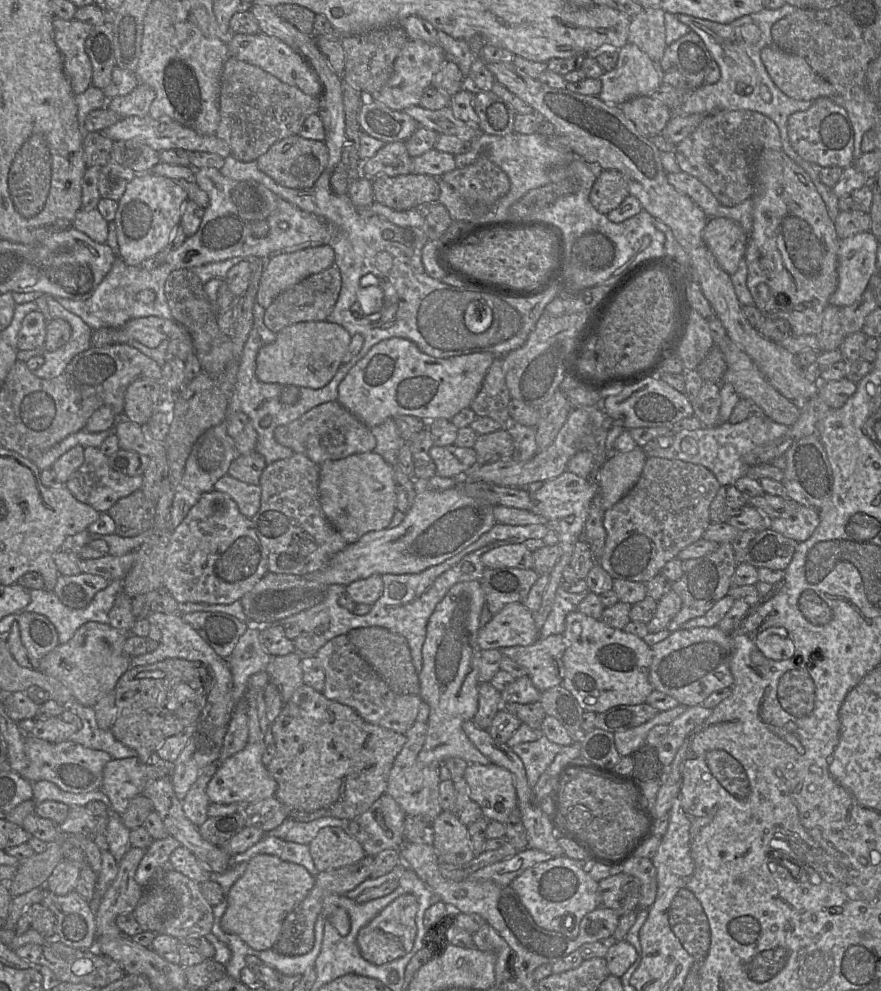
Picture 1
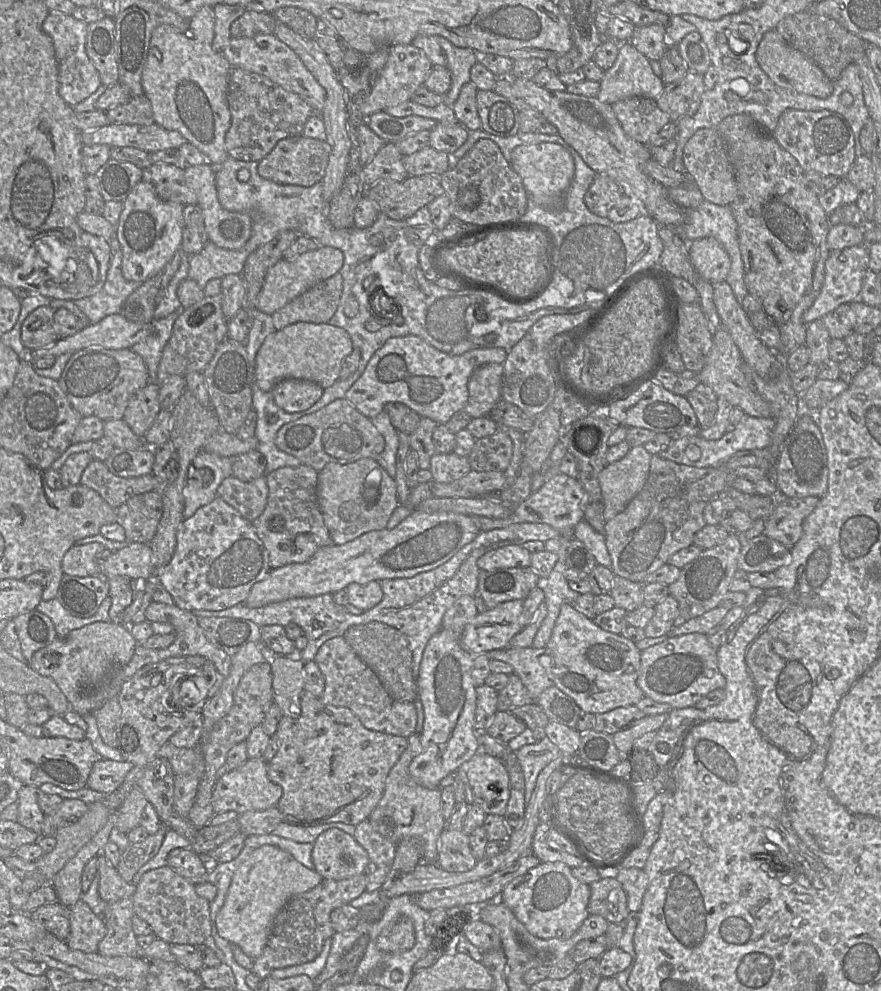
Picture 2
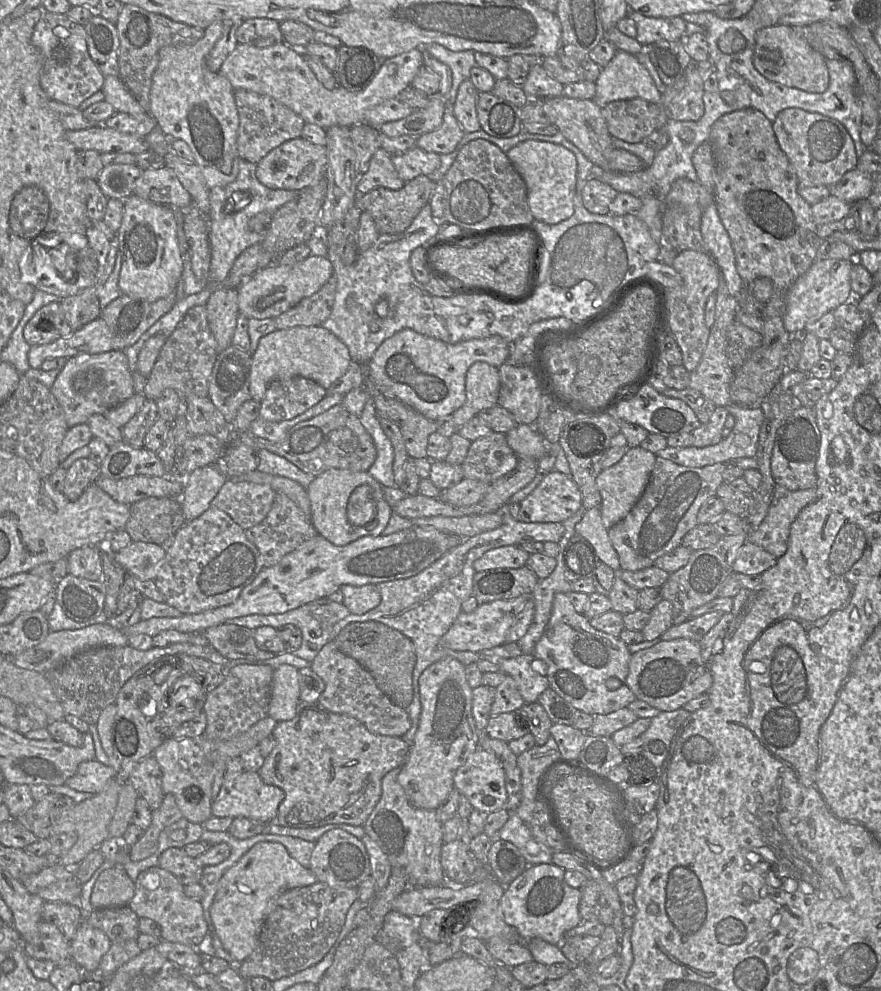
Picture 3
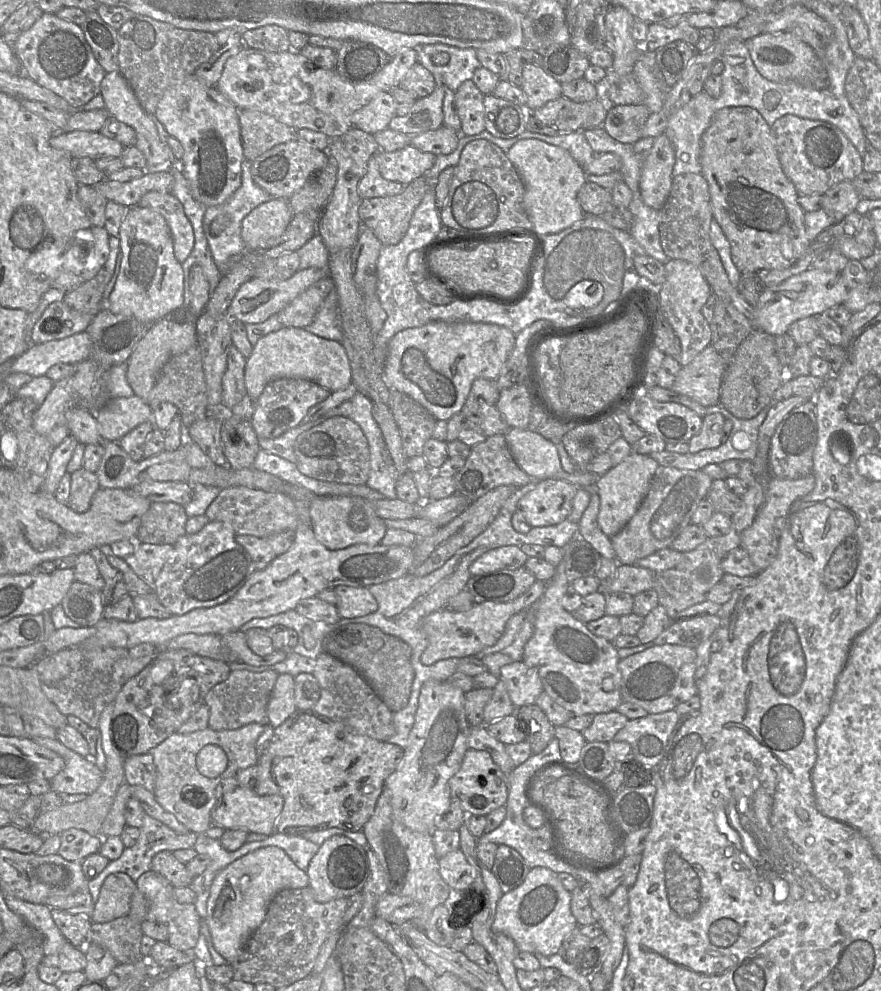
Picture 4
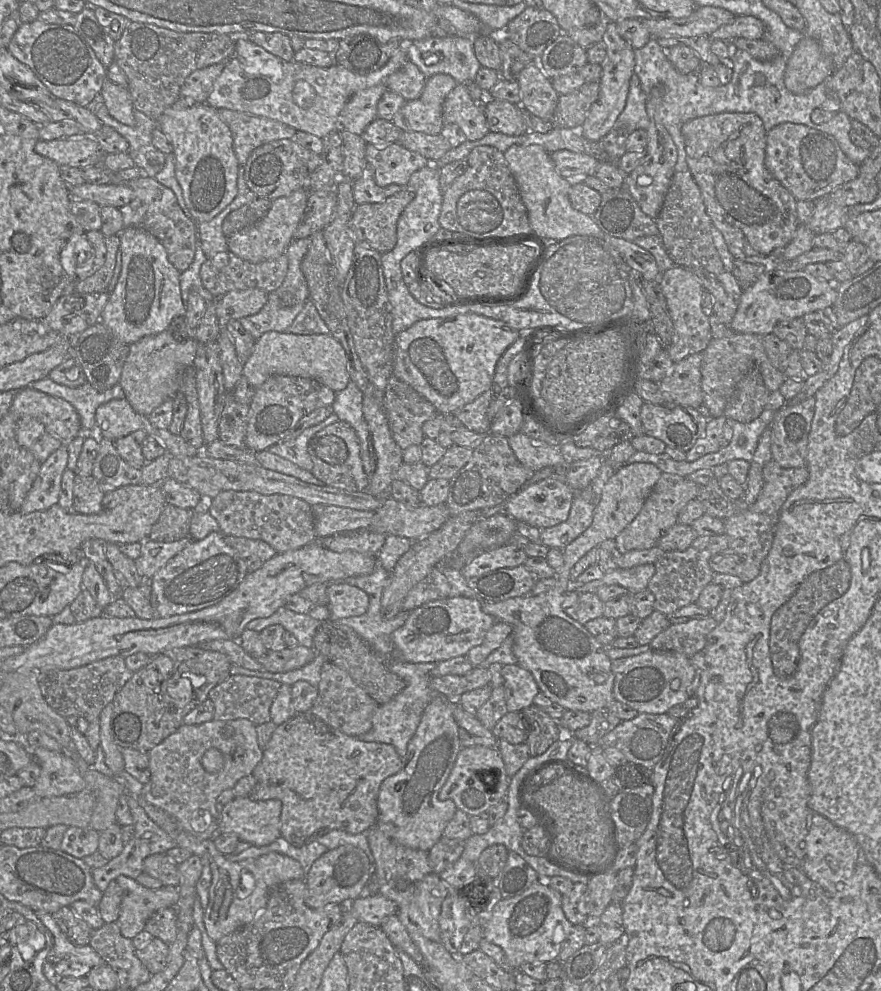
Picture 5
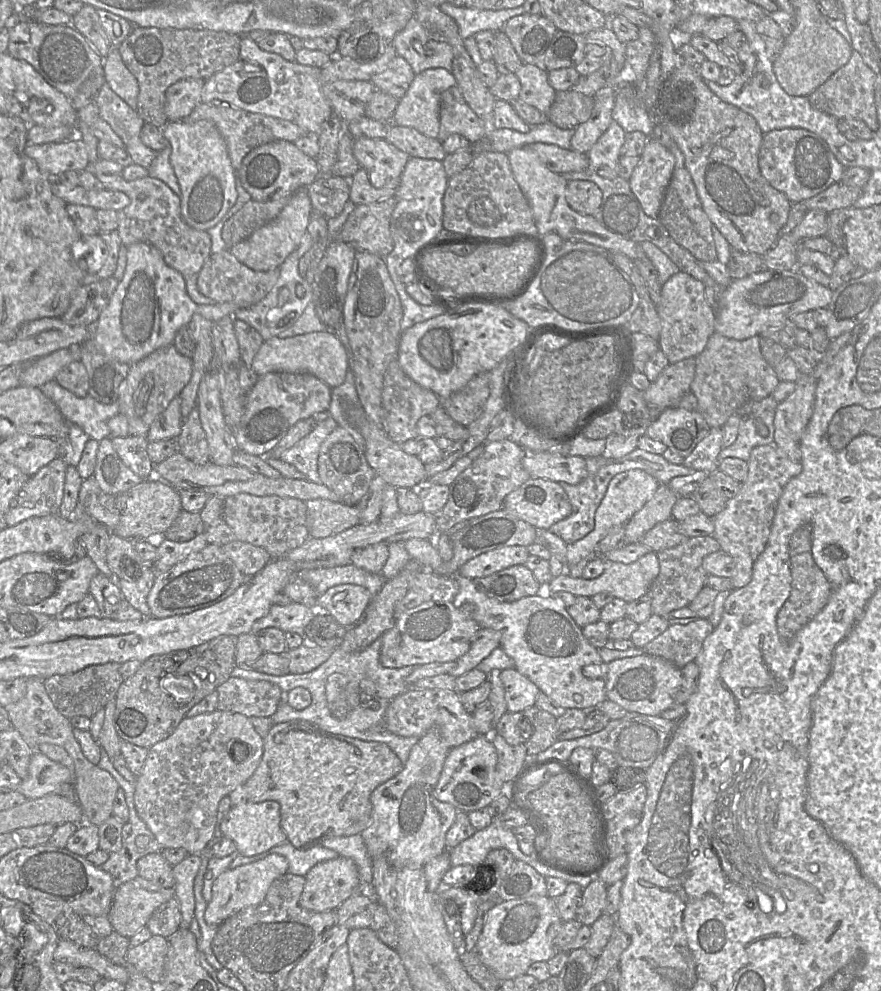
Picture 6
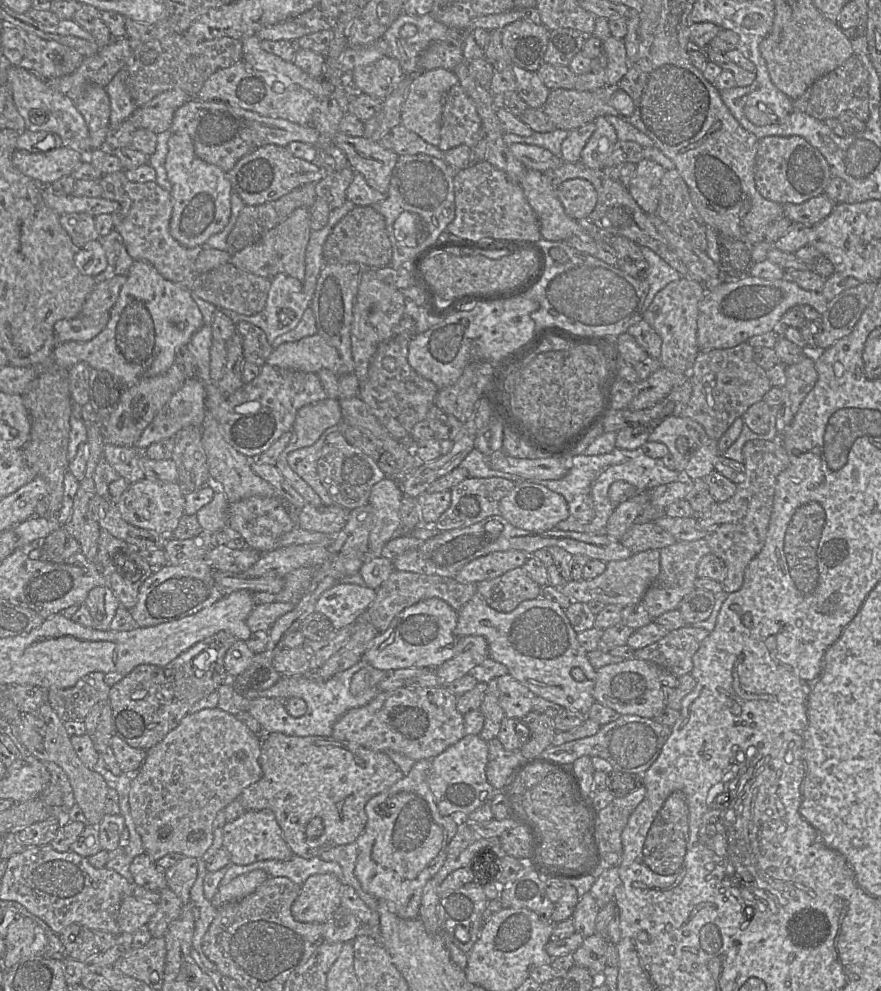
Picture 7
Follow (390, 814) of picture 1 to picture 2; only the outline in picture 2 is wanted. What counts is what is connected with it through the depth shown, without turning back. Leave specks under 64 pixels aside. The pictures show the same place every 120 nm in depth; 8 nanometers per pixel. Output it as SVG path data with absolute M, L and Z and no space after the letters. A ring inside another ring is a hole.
M368 819L356 825L353 837L366 850L371 866L392 864L397 844L376 831Z

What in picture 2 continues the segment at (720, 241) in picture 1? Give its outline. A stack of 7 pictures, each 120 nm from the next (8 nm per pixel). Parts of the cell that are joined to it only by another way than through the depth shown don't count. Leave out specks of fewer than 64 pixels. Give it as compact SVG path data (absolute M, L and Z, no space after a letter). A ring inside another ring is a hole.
M713 237L696 239L688 244L692 265L710 283L726 280L731 267L730 257L723 245Z

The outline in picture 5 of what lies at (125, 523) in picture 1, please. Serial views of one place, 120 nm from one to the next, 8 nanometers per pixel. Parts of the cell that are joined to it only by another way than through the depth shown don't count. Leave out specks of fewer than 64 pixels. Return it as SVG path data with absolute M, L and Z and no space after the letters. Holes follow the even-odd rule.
M166 504L147 539L169 543L188 537L192 516L193 510Z

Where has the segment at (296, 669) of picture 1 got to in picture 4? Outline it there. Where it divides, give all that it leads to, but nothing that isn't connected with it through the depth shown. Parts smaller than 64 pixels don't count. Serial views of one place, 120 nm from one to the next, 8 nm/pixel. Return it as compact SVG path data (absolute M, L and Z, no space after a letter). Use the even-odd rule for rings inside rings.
M279 674L267 705L269 725L280 726L296 710L295 680L290 674Z

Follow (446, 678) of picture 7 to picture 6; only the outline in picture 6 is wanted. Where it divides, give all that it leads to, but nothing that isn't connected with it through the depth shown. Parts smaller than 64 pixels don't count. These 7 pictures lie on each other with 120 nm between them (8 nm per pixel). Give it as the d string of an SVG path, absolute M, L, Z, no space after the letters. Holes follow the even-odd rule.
M480 628L473 637L469 650L456 661L457 665L450 674L457 678L476 668L495 648L500 646L500 641L499 631Z

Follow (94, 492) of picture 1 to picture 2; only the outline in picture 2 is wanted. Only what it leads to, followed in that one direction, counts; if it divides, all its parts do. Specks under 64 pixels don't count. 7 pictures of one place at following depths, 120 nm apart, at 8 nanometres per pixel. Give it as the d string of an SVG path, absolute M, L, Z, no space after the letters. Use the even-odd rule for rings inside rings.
M93 459L85 468L80 484L95 490L115 509L133 496L159 490L159 481L152 474L123 478L112 474L97 459Z

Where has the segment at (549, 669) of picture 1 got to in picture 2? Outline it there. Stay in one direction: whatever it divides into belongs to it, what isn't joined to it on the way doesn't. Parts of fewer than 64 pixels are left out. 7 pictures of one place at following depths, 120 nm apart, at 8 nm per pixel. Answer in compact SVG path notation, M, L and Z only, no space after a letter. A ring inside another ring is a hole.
M532 646L497 649L487 653L487 656L511 665L513 673L519 676L531 700L536 701L545 689L554 685L553 660L551 674L549 674L539 660L543 654L551 660L551 656L546 653L546 647L534 648Z

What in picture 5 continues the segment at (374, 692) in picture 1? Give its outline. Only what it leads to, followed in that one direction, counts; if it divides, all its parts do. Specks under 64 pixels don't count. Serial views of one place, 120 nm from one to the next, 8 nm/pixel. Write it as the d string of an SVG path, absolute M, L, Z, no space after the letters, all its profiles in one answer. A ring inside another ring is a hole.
M326 661L321 668L321 679L317 688L318 696L311 708L313 714L333 728L353 737L365 734L372 728L373 716L379 704L347 671Z

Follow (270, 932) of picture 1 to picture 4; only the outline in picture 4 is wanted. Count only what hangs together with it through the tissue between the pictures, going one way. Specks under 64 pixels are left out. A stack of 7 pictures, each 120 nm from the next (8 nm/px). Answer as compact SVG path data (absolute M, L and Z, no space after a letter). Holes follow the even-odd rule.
M267 846L250 852L230 863L215 876L207 901L206 922L212 942L226 964L238 960L247 941L263 922L273 897L284 889L309 886L306 871L301 870L276 846Z

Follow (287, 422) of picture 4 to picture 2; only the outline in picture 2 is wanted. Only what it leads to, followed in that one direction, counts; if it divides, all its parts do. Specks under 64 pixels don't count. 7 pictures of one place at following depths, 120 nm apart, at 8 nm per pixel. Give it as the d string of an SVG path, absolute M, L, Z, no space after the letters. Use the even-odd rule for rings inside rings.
M284 379L271 390L275 404L287 413L307 410L323 395L320 385L300 379Z

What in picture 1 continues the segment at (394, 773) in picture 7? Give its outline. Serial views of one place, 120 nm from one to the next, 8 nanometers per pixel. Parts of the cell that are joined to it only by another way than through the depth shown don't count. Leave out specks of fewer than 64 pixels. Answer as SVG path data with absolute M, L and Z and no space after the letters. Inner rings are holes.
M309 685L299 686L288 702L286 702L274 722L270 725L270 739L276 746L276 753L267 769L277 782L275 796L284 805L290 819L309 822L322 817L334 817L350 821L365 813L372 804L386 793L388 777L396 756L406 742L406 735L366 722L354 709L339 702L328 699L323 692L316 691Z

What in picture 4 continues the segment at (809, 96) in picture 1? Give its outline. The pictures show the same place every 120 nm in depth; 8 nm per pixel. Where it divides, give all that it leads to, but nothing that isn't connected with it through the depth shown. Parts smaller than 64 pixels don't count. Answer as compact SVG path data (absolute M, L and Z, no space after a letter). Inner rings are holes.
M793 32L762 33L745 44L757 71L765 79L777 83L793 81L816 90L828 88L830 80L820 55Z

